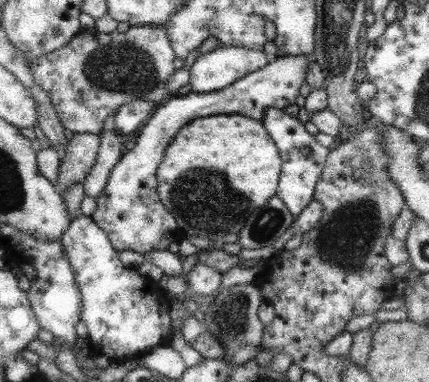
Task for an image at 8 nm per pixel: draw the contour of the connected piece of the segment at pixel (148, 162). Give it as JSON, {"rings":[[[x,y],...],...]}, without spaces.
{"rings":[[[309,55],[285,57],[276,56],[262,69],[244,75],[227,88],[216,92],[172,96],[165,103],[156,106],[146,124],[138,131],[132,150],[124,151],[120,161],[108,173],[106,186],[96,196],[96,207],[89,216],[96,226],[108,234],[111,245],[117,249],[136,251],[140,254],[153,250],[164,250],[170,242],[181,238],[171,212],[160,203],[156,170],[170,141],[178,130],[194,118],[220,114],[239,114],[260,121],[267,108],[284,109],[294,104],[298,88],[306,80]]]}

